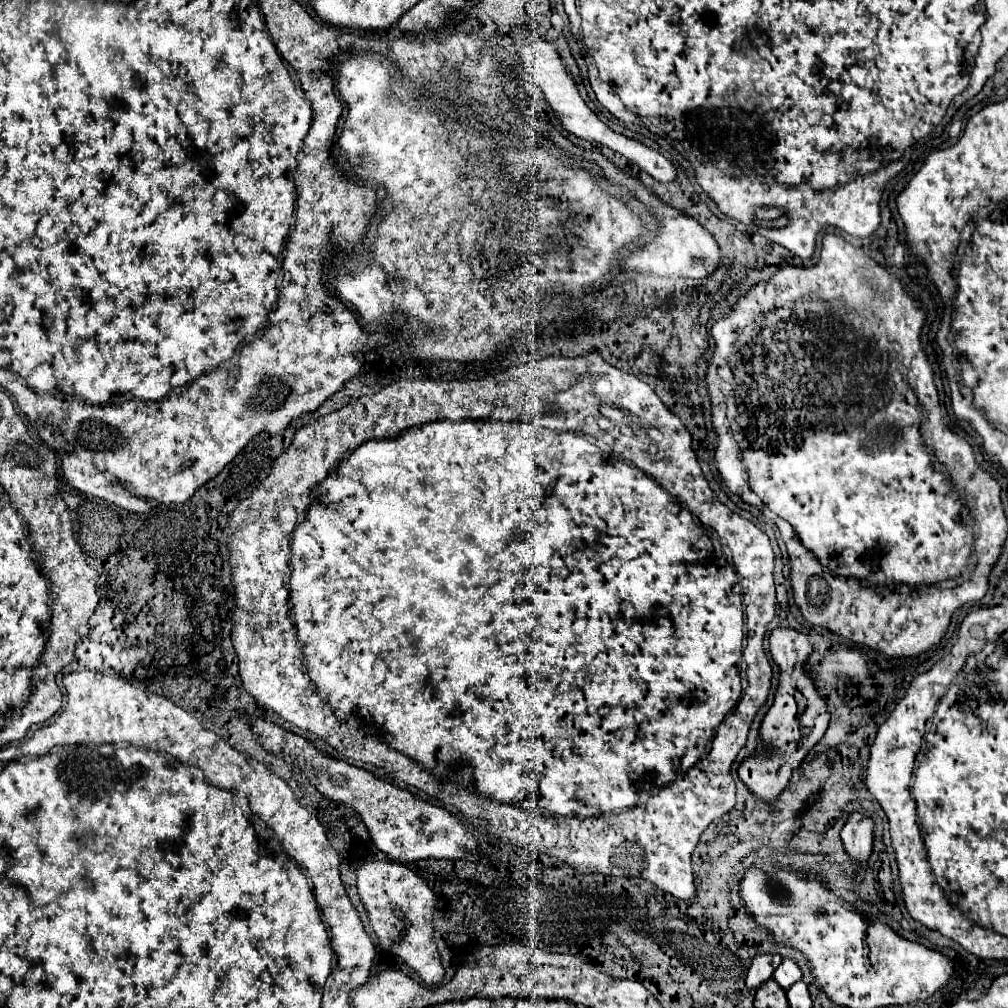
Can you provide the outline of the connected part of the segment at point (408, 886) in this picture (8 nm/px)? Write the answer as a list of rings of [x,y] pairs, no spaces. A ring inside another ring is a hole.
[[[369,861],[357,869],[357,893],[365,905],[371,927],[377,933],[383,951],[397,955],[427,985],[443,981],[443,965],[433,943],[433,909],[435,893],[411,869],[401,863]]]

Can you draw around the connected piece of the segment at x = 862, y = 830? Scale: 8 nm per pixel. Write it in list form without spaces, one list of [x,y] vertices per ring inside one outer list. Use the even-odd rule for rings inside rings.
[[[853,813],[841,831],[841,841],[845,853],[859,865],[865,865],[871,857],[873,847],[873,821],[869,817]]]

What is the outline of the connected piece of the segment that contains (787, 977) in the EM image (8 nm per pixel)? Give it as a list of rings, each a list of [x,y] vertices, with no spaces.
[[[783,959],[783,963],[775,969],[775,973],[773,973],[773,977],[775,977],[775,981],[783,987],[783,989],[789,989],[795,981],[799,981],[801,979],[801,969],[799,969],[799,965],[793,961],[793,959]]]

